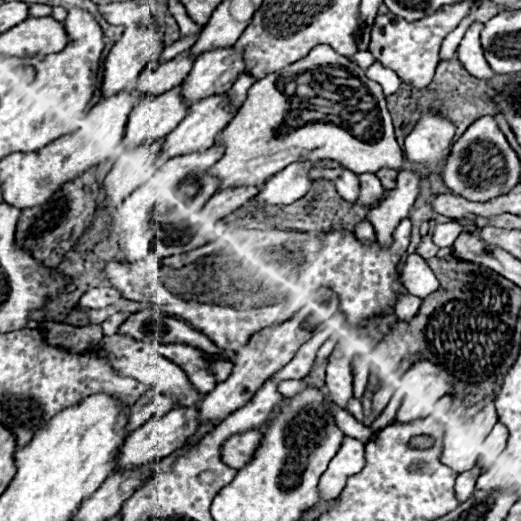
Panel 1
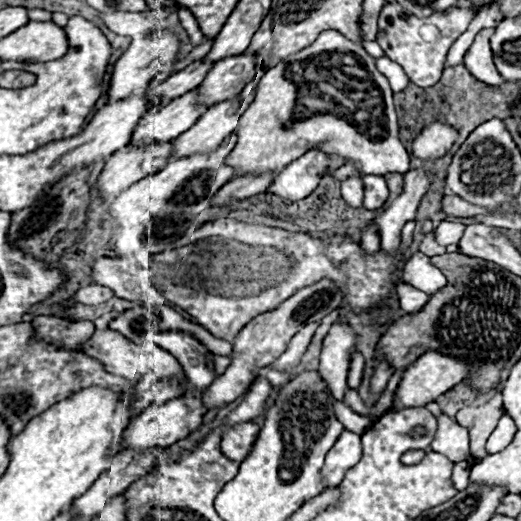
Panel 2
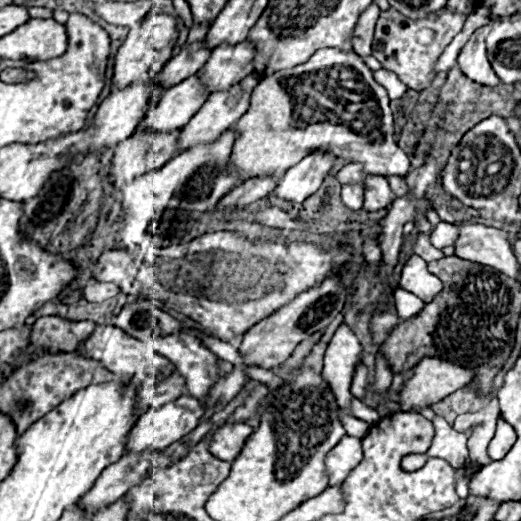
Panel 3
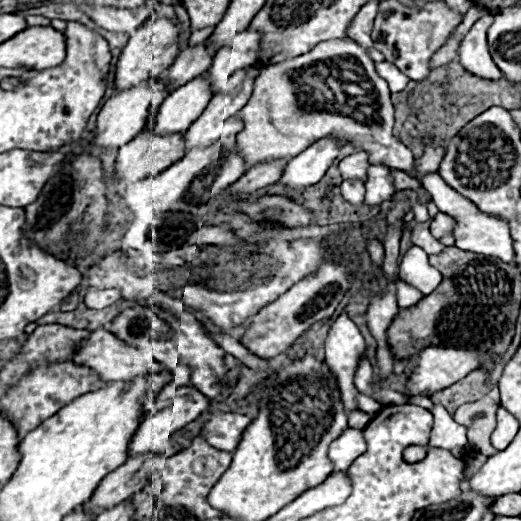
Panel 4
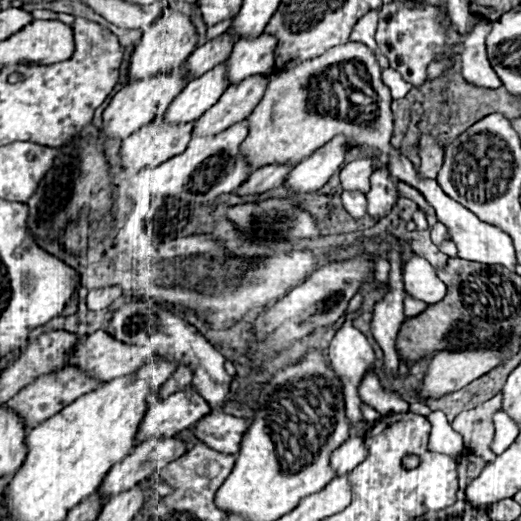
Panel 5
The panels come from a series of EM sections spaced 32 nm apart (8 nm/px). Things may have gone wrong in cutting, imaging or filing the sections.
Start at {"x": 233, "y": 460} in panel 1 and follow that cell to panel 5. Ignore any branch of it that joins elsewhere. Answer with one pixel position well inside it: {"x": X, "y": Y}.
{"x": 220, "y": 431}

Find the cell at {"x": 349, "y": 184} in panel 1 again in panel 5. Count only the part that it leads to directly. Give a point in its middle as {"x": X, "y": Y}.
{"x": 356, "y": 203}

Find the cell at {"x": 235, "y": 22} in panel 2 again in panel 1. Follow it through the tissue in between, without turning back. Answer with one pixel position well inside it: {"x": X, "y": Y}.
{"x": 235, "y": 14}

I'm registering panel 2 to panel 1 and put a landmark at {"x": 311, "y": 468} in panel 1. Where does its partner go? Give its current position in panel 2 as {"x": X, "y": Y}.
{"x": 309, "y": 463}

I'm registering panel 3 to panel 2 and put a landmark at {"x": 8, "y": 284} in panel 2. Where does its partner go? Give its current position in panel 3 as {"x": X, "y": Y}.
{"x": 12, "y": 283}

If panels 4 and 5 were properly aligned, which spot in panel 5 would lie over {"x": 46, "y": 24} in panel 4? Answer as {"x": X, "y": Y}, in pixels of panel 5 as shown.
{"x": 55, "y": 19}

